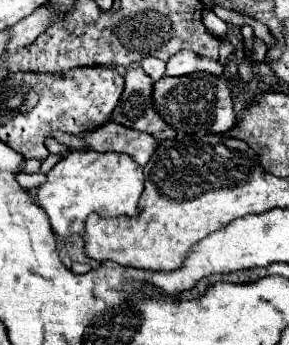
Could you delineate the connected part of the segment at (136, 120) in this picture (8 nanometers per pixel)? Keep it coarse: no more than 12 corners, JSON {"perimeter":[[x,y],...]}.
{"perimeter":[[130,69],[126,89],[112,113],[124,127],[174,139],[154,109],[154,83]]}

